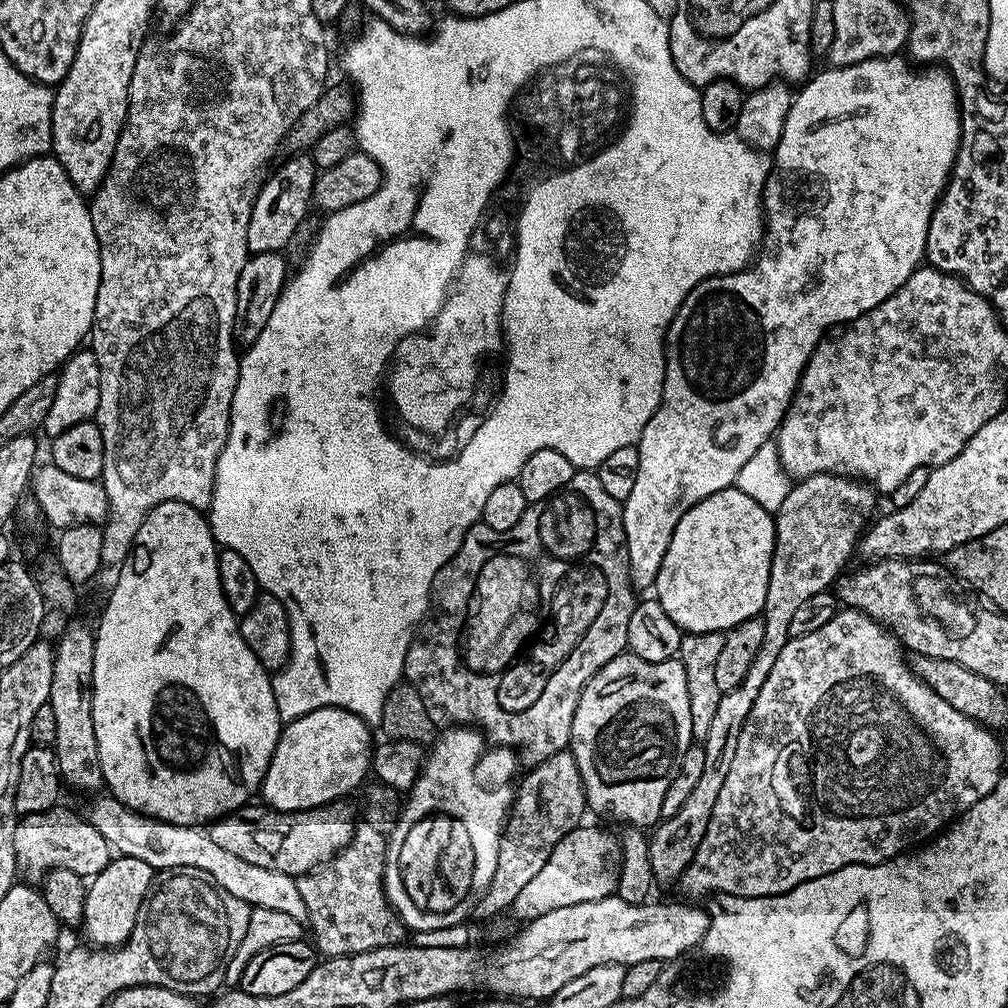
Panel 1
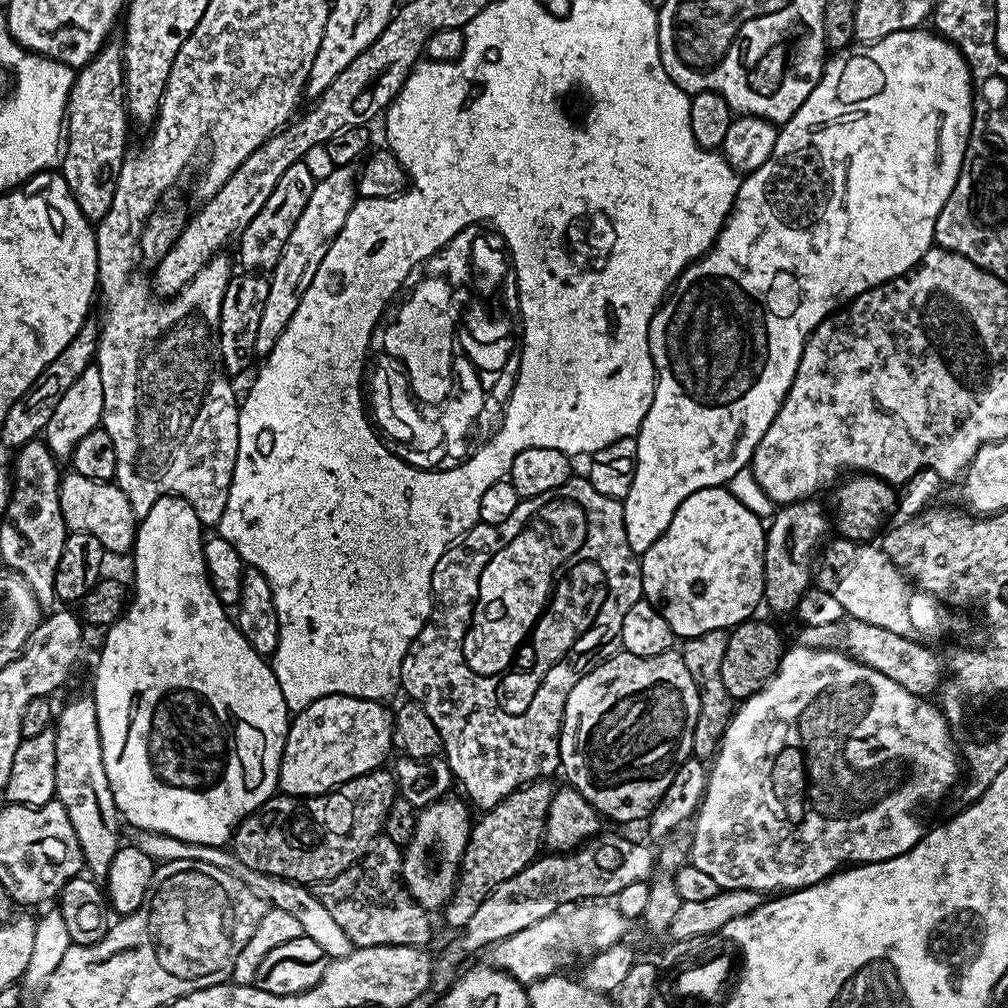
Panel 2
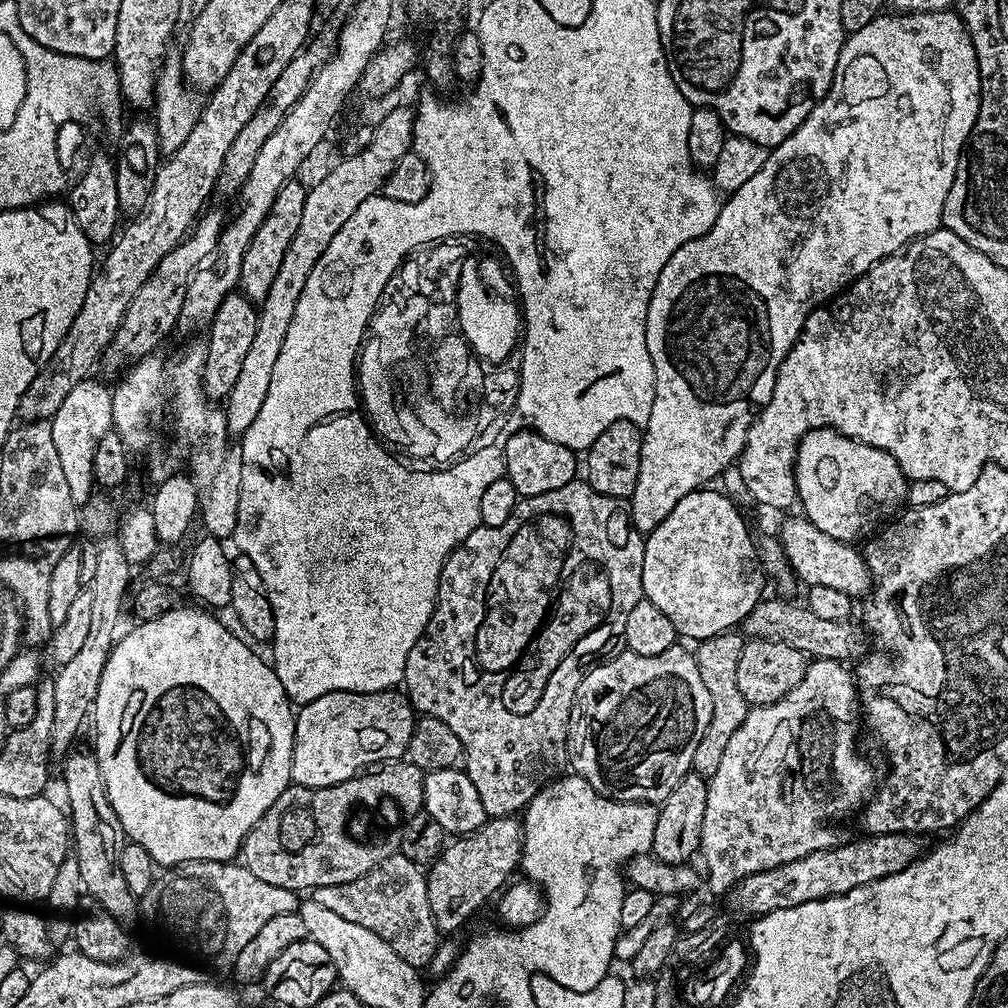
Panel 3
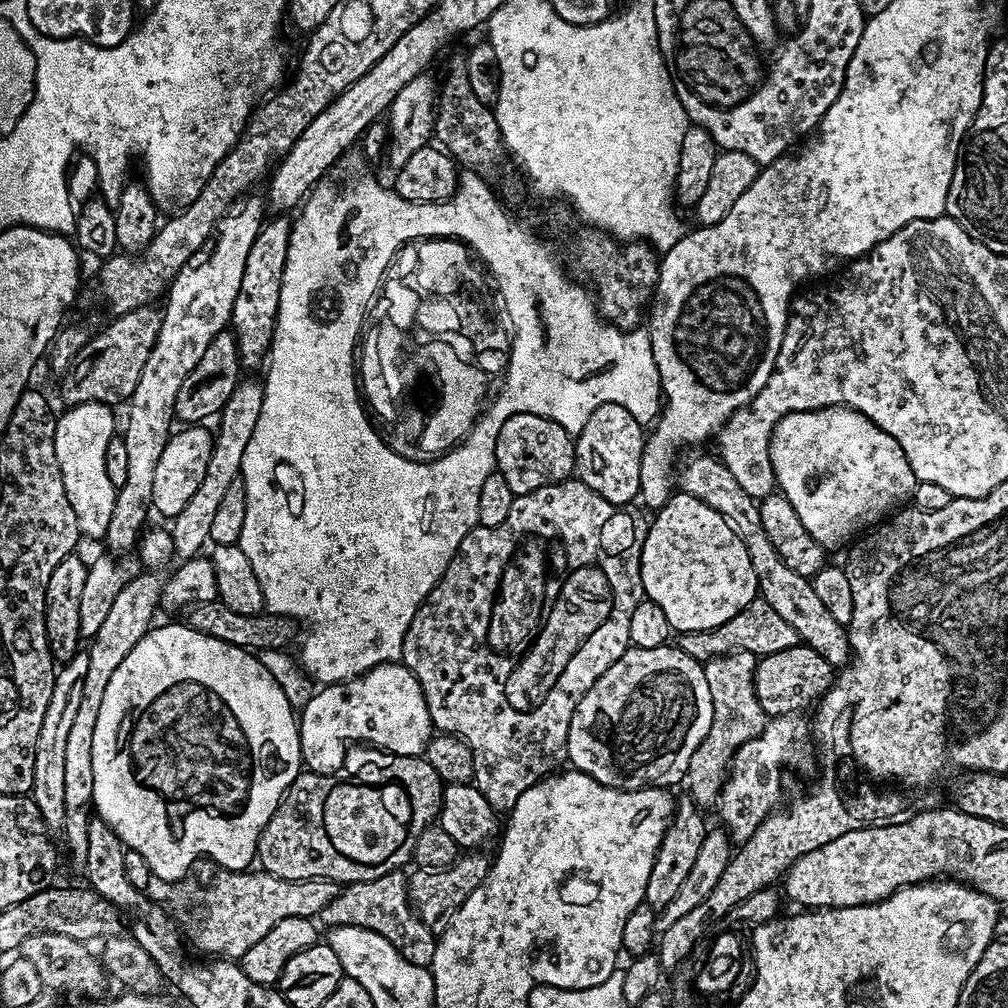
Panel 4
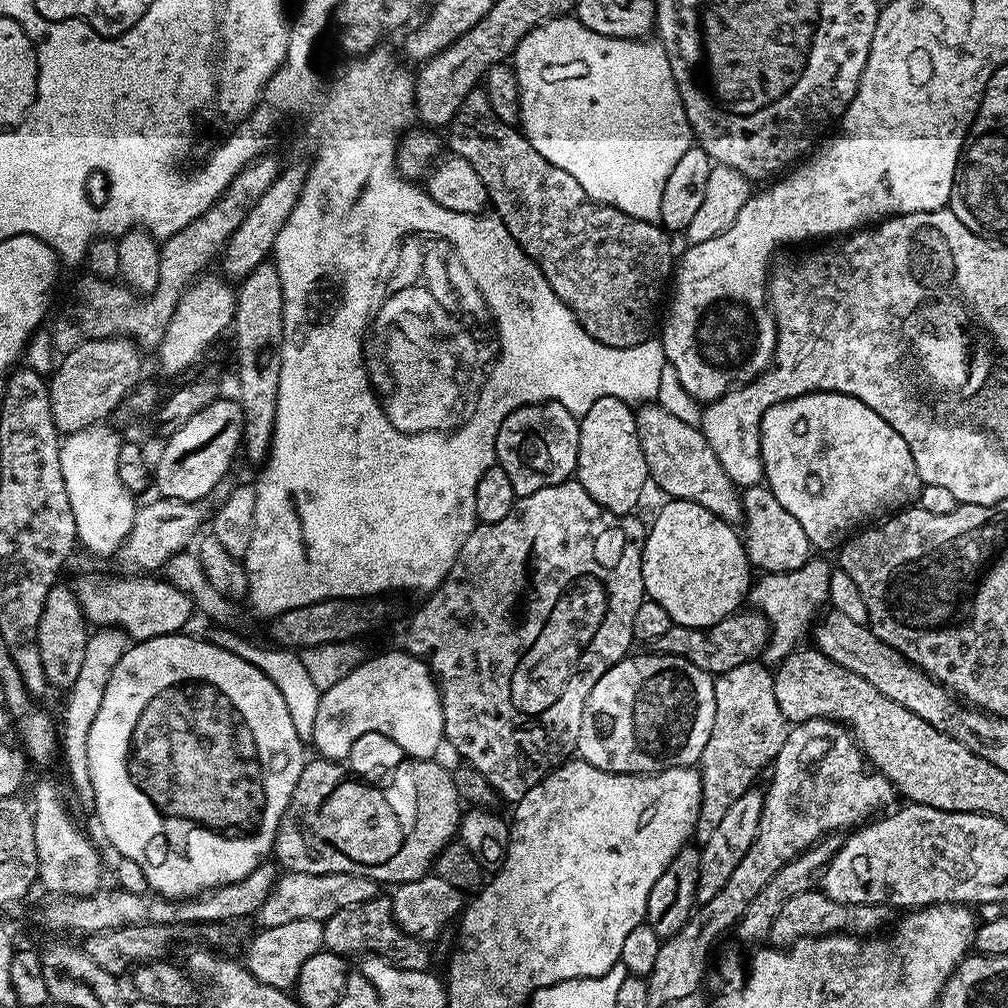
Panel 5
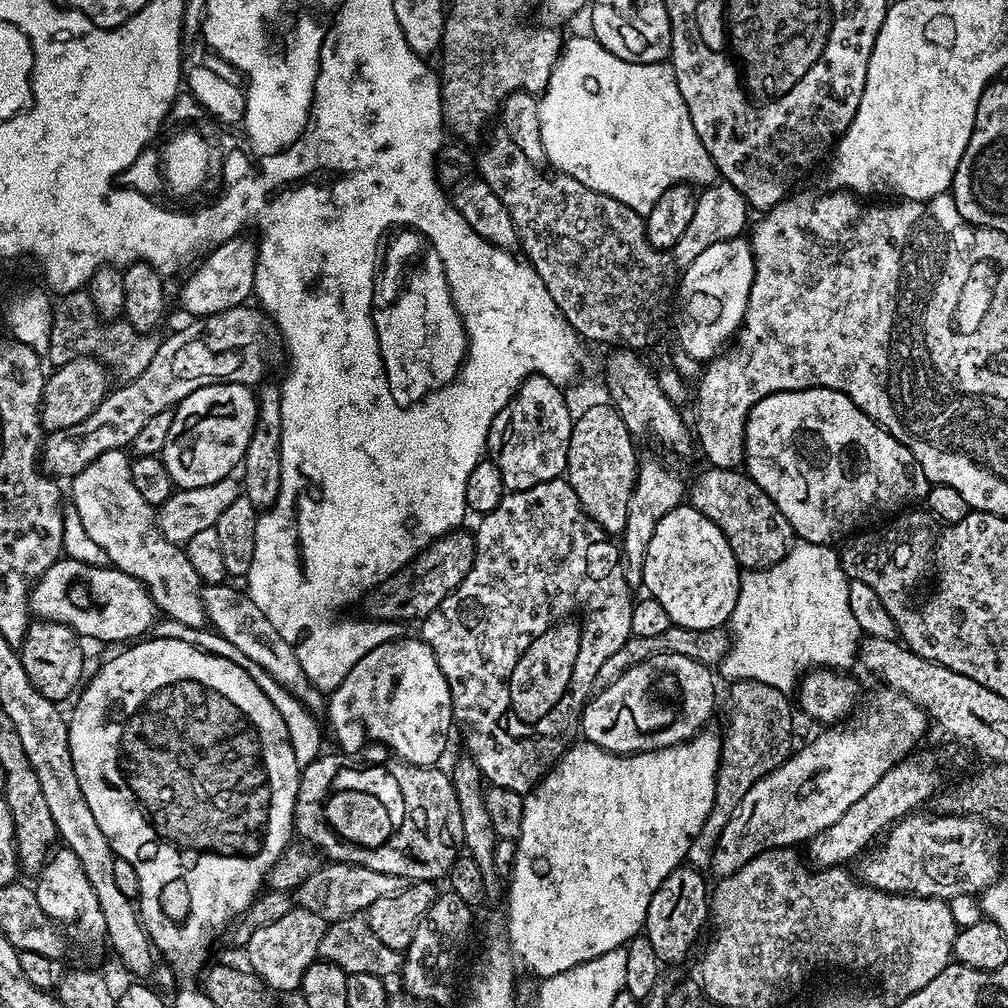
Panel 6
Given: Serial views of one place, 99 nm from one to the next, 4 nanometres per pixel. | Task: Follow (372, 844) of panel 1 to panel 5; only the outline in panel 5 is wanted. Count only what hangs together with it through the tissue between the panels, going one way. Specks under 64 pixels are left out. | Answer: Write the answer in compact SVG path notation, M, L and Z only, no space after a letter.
M378 894L372 900L358 902L358 906L350 906L346 910L338 910L324 925L324 948L337 952L339 956L351 958L355 952L359 954L375 954L386 958L391 964L406 970L425 971L428 964L428 948L419 936L408 936L398 926L392 913L392 902L387 895Z

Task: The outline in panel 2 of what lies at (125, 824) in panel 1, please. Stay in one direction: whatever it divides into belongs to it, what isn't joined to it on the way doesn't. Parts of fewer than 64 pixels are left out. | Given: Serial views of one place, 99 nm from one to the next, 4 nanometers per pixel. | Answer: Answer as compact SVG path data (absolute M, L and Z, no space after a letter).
M137 831L135 835L135 848L142 850L142 854L146 854L154 862L169 864L179 860L201 860L202 862L210 862L210 866L218 866L222 870L233 872L245 886L257 892L263 900L267 900L271 907L278 910L287 910L302 925L304 935L314 938L314 942L318 942L318 946L322 946L325 956L335 958L345 956L352 951L354 945L351 938L345 934L342 926L338 926L338 922L334 922L334 918L330 915L330 910L326 910L326 906L322 906L322 902L316 897L316 893L311 887L296 884L292 880L283 880L277 876L267 876L261 872L250 870L246 866L242 866L242 862L237 856L233 856L231 851L224 848L211 848L201 844L182 842L178 838L170 838L157 832Z

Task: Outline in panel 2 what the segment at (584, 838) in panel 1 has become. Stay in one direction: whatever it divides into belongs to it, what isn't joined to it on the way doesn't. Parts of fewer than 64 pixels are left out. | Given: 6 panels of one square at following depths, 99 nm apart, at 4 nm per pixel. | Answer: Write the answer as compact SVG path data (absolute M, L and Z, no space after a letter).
M602 832L596 839L577 847L569 852L556 852L537 857L526 870L519 871L513 878L508 878L494 889L480 906L478 911L470 918L466 926L459 929L455 936L433 961L431 972L431 986L429 991L436 995L444 995L448 992L450 985L456 981L464 960L480 951L485 951L490 945L497 944L504 938L513 937L521 930L526 930L527 926L534 925L535 922L542 921L549 917L558 906L577 903L583 900L606 900L614 898L618 893L633 885L634 882L647 883L656 870L656 856L654 852L640 842L634 842L612 832Z

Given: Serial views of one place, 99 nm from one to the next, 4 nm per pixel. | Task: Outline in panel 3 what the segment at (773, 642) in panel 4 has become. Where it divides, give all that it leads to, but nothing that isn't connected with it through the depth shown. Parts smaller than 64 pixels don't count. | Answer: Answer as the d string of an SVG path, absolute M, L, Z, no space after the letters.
M769 598L760 599L754 606L754 610L750 610L750 614L746 614L742 625L742 632L745 637L753 640L773 640L774 642L782 642L790 645L794 650L804 653L805 657L815 658L817 660L839 660L841 662L849 662L848 660L859 661L861 657L869 651L869 637L866 635L865 629L859 623L852 624L851 619L842 622L830 622L827 618L818 618L818 614L814 614L803 603L791 604L788 598L780 598L784 600L768 600Z

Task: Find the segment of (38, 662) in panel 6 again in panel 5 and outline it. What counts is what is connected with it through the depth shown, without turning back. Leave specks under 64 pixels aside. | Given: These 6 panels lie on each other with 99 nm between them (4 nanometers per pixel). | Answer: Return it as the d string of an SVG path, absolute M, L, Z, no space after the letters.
M58 582L52 587L50 594L46 594L36 635L36 645L42 654L42 670L46 670L46 678L53 689L67 690L78 679L89 635L90 628L84 619L76 593L67 583Z

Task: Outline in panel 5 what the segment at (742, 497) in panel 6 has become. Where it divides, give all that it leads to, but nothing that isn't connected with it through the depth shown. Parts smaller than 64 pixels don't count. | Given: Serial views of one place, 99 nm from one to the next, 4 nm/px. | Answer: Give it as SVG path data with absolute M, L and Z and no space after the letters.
M763 483L743 489L744 514L748 529L743 529L744 549L748 555L749 565L761 573L781 573L798 570L807 563L814 549L810 538L806 538L806 530L802 530L798 518L774 498L772 491Z

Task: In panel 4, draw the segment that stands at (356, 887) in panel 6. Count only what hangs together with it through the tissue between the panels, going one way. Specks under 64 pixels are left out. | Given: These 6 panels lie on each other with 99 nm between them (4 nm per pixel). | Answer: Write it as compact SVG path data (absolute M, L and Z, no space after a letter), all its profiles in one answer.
M197 867L191 874L175 881L169 887L172 889L168 892L167 907L187 939L189 936L198 947L209 948L217 957L233 962L239 961L246 954L246 950L250 950L250 946L258 942L258 938L265 936L273 926L278 926L282 918L319 917L326 902L334 899L338 891L338 885L332 880L283 880L263 870L232 872L229 868L207 867Z

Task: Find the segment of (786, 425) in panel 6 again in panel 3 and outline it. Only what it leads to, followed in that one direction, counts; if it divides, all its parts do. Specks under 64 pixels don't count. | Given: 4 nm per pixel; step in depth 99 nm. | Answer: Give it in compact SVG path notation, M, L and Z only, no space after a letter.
M816 428L813 432L807 432L807 434L801 438L800 445L796 447L795 470L796 494L799 507L804 507L801 508L803 515L807 516L810 522L814 522L814 526L818 526L818 530L822 530L822 534L830 534L830 538L838 538L844 544L852 544L860 539L860 541L863 541L869 534L875 533L885 521L895 517L897 513L901 511L902 505L908 498L908 486L910 481L908 477L904 475L904 471L898 466L898 462L889 452L881 448L875 448L869 444L864 444L860 440L855 440L852 436L843 436L842 433L837 432L835 428Z

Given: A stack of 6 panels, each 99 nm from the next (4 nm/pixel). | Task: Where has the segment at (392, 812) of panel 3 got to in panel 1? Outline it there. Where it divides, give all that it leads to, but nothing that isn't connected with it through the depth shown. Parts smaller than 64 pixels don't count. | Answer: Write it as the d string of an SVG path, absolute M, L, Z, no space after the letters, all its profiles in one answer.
M252 802L228 813L227 816L221 816L220 819L211 821L207 825L206 831L210 842L222 846L222 850L227 850L228 853L234 854L246 862L251 862L254 866L263 866L266 870L279 870L282 874L290 874L294 877L305 876L307 872L323 868L350 842L352 831L356 829L358 823L358 816L357 813L356 816L352 813L350 805L344 803L348 802L333 802L324 805L323 808L311 808L301 812L279 812Z

